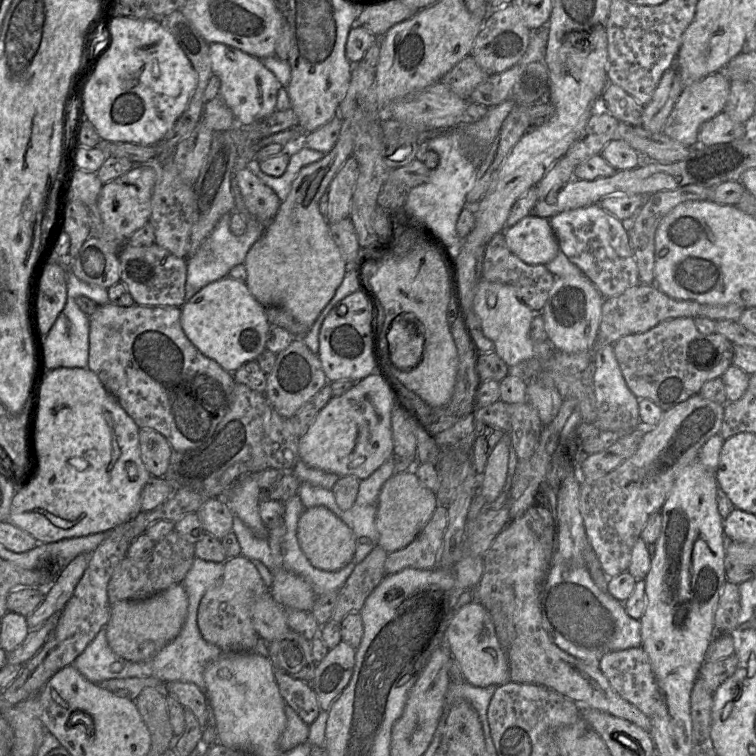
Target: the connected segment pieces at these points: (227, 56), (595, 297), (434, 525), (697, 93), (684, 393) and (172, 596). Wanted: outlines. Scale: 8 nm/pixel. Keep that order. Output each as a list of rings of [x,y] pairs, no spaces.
[[[210,43],[209,51],[212,73],[221,81],[219,96],[231,109],[238,125],[249,126],[276,110],[277,93],[282,85],[261,59],[223,43]]]
[[[584,274],[555,277],[549,297],[540,312],[553,348],[567,353],[592,350],[598,338],[603,302],[602,294]]]
[[[437,506],[431,519],[406,547],[388,553],[385,573],[397,573],[405,568],[431,569],[437,566],[438,554],[447,526],[447,507]]]
[[[718,71],[686,86],[666,119],[662,132],[683,145],[696,146],[700,127],[724,111],[729,94],[730,80],[723,71]]]
[[[694,319],[665,320],[646,332],[626,335],[613,345],[627,386],[638,399],[650,399],[667,411],[698,394],[704,383],[721,377],[732,365],[733,344],[717,332],[702,334]]]
[[[182,583],[143,600],[121,600],[111,605],[106,629],[110,648],[130,662],[152,659],[163,647],[177,637],[186,620],[188,595]]]

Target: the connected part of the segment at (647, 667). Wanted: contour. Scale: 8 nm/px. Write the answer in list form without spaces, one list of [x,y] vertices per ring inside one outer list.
[[[642,647],[605,654],[599,661],[599,669],[619,696],[649,718],[662,717],[666,713],[664,695],[656,683],[649,658]]]

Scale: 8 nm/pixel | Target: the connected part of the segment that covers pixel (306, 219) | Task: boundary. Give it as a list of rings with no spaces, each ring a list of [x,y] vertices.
[[[343,120],[339,137],[332,150],[319,161],[300,170],[288,197],[281,202],[274,219],[266,226],[261,238],[250,248],[244,261],[247,271],[245,283],[253,297],[265,308],[277,306],[285,309],[297,322],[309,329],[334,296],[347,271],[347,263],[333,239],[327,218],[320,212],[319,202],[335,174],[353,154],[353,146],[353,125],[350,120]]]

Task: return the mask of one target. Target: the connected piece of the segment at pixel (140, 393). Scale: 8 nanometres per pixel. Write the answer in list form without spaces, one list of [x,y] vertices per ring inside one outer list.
[[[108,303],[99,305],[89,316],[88,369],[94,372],[104,388],[117,400],[137,426],[162,434],[172,449],[183,452],[207,441],[229,412],[236,383],[233,374],[216,361],[206,357],[188,339],[181,326],[181,307],[121,307]]]

